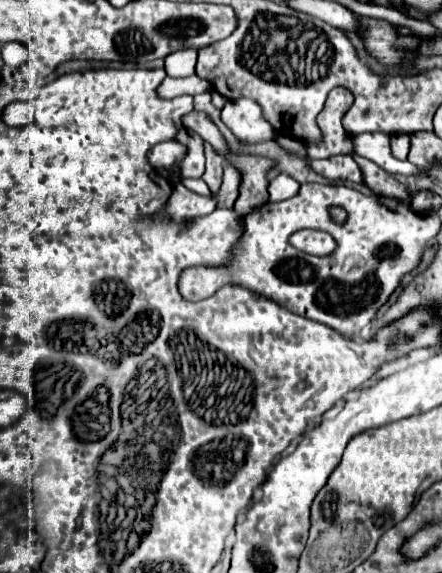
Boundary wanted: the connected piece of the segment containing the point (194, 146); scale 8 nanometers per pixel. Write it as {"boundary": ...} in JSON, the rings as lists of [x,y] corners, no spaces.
{"boundary":[[[181,127],[175,141],[187,146],[187,153],[179,163],[179,178],[170,174],[170,179],[176,182],[183,178],[201,178],[205,170],[204,140],[197,133]]]}

